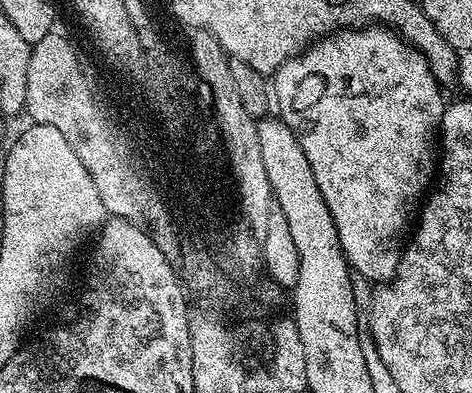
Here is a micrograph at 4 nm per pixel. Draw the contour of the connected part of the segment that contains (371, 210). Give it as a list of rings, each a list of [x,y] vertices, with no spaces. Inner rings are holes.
[[[382,24],[347,28],[320,38],[303,51],[305,60],[297,61],[315,64],[329,54],[341,54],[339,72],[349,68],[351,74],[359,74],[359,84],[351,86],[351,98],[347,98],[347,84],[331,90],[335,120],[319,120],[319,136],[299,142],[332,212],[350,269],[358,277],[387,284],[399,272],[405,242],[395,237],[410,218],[412,221],[420,205],[423,178],[425,182],[423,161],[445,102],[439,99],[440,83],[423,53]]]

